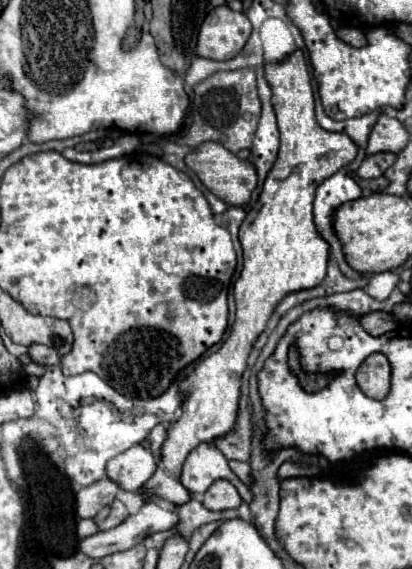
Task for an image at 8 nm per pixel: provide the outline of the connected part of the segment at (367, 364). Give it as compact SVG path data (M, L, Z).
M368 356L356 372L356 382L366 396L382 400L390 390L390 370L386 356Z

